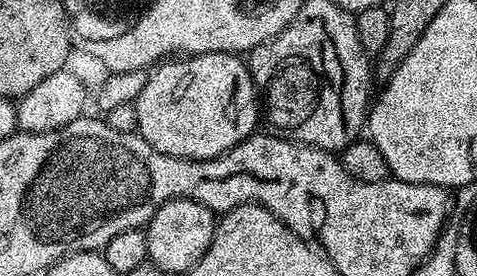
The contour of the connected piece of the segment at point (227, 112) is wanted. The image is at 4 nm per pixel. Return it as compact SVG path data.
M203 53L202 55L191 55L188 57L177 57L172 61L165 61L156 69L148 72L148 79L137 99L133 103L133 108L137 114L136 134L143 137L143 141L147 141L147 145L151 145L151 149L159 149L159 153L170 155L171 157L179 157L180 159L210 159L211 157L219 157L223 153L227 153L235 145L239 145L250 135L258 130L257 119L259 123L259 92L257 86L253 83L253 78L249 72L248 62L240 54L234 53Z

